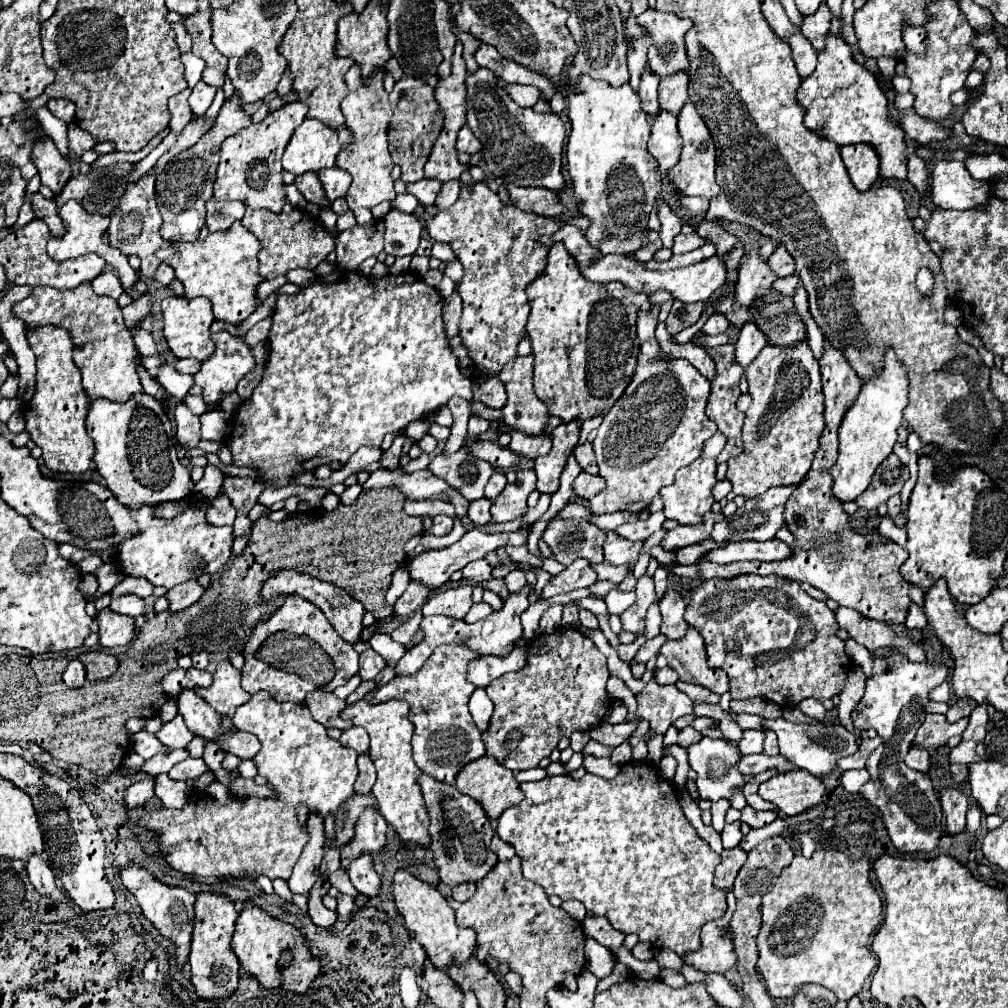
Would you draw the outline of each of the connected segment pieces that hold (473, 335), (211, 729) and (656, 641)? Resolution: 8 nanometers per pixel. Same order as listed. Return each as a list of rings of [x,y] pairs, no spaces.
[[[486,183],[464,185],[458,201],[428,221],[430,239],[448,243],[464,267],[464,277],[458,285],[464,303],[460,339],[476,363],[476,375],[500,373],[518,355],[516,345],[526,335],[528,317],[524,289],[546,267],[548,249],[538,243],[538,237],[556,229],[560,229],[558,219],[524,213],[512,203],[504,205]]]
[[[180,691],[178,697],[178,711],[186,721],[186,727],[194,733],[204,737],[206,741],[216,739],[220,733],[220,715],[208,707],[208,703],[196,695],[196,691]]]
[[[658,635],[658,637],[654,637],[654,639],[646,641],[646,643],[640,647],[640,651],[638,651],[638,655],[636,655],[636,661],[642,661],[642,663],[646,663],[650,657],[658,655],[660,647],[664,645],[664,641],[666,641],[666,637],[664,637],[664,635]]]

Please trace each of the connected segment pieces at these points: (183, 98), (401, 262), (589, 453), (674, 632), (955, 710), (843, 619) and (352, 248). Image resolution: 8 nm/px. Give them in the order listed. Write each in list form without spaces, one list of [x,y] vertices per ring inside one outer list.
[[[186,87],[184,91],[180,91],[178,95],[174,95],[174,97],[168,101],[168,109],[170,109],[170,113],[172,113],[170,129],[172,129],[174,133],[182,131],[182,129],[188,125],[190,117],[192,117],[192,109],[188,107],[188,97],[190,97],[190,93],[192,93],[192,89]]]
[[[412,256],[397,257],[392,266],[389,267],[389,272],[392,275],[399,275],[409,270],[409,265]]]
[[[590,441],[578,445],[578,447],[574,449],[574,455],[576,455],[576,461],[578,461],[578,465],[582,467],[582,471],[588,471],[588,473],[592,473],[592,475],[598,473],[596,455],[594,455],[594,451],[592,451],[592,443],[590,443]]]
[[[668,589],[664,593],[664,597],[658,601],[660,605],[660,613],[662,613],[662,633],[668,639],[680,639],[688,627],[688,623],[684,621],[684,601],[680,597],[680,593]]]
[[[958,699],[958,701],[948,709],[946,717],[948,717],[950,723],[954,723],[954,721],[958,721],[960,717],[968,717],[976,705],[978,705],[978,703],[976,703],[974,699]]]
[[[844,607],[836,609],[836,621],[840,627],[844,627],[848,631],[848,635],[852,639],[856,639],[856,643],[864,645],[870,653],[874,653],[876,649],[882,649],[882,647],[890,647],[890,649],[904,653],[910,661],[926,659],[926,651],[920,643],[898,637],[888,627],[888,623],[876,623],[874,619],[864,619],[858,611],[844,609]]]
[[[372,219],[366,225],[354,225],[336,237],[336,263],[346,271],[356,271],[360,263],[384,249],[384,221]]]

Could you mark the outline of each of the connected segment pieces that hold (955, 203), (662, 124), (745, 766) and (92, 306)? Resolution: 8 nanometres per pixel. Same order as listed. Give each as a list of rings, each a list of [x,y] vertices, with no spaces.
[[[938,159],[930,163],[930,197],[942,209],[974,209],[986,203],[988,181],[976,181],[962,161]]]
[[[660,109],[660,115],[654,117],[652,133],[650,133],[650,139],[648,139],[648,151],[656,157],[660,173],[662,173],[662,185],[664,187],[662,187],[658,197],[664,199],[666,203],[670,203],[672,209],[682,217],[684,223],[690,223],[690,219],[684,217],[684,213],[678,209],[676,199],[674,199],[676,191],[666,179],[668,169],[672,169],[678,163],[678,157],[680,157],[680,135],[678,135],[678,129],[676,129],[676,115],[672,115],[670,111]]]
[[[758,753],[758,755],[742,755],[740,757],[740,763],[736,763],[736,769],[742,773],[742,775],[758,775],[770,767],[776,767],[778,771],[790,771],[794,769],[792,763],[788,763],[782,755],[776,755],[776,757],[768,757],[764,753]]]
[[[82,283],[74,289],[34,287],[32,295],[16,303],[12,311],[26,323],[26,327],[60,325],[70,331],[76,347],[74,363],[82,373],[82,385],[90,399],[106,397],[110,401],[124,403],[134,393],[142,391],[134,361],[136,355],[134,341],[124,325],[122,311],[116,299],[96,295],[90,283]]]

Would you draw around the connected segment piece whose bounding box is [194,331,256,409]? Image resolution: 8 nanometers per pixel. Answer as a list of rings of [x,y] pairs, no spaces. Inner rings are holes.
[[[220,331],[220,333],[214,333],[212,335],[212,341],[216,343],[216,351],[206,361],[202,361],[200,371],[194,375],[196,385],[200,385],[204,389],[202,397],[208,403],[208,409],[214,409],[224,393],[234,391],[236,389],[236,383],[256,365],[254,355],[252,355],[252,349],[250,349],[250,345],[242,337],[230,335],[228,331]]]

